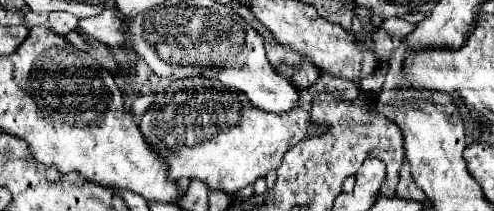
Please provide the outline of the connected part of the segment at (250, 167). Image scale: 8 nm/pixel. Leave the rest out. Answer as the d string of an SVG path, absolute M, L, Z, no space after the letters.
M187 77L171 83L171 87L157 95L153 105L145 111L145 115L139 121L139 129L147 141L147 145L159 155L161 161L169 167L167 173L171 179L199 179L209 189L221 189L223 193L237 193L239 189L253 185L259 177L265 177L267 171L277 169L281 163L283 153L295 145L299 139L313 133L309 123L309 109L313 103L313 97L319 93L339 93L341 89L329 89L319 79L315 85L299 91L299 107L291 109L287 113L267 113L251 105L247 101L247 95L240 93L237 89L225 87L219 81L205 79L205 77Z

